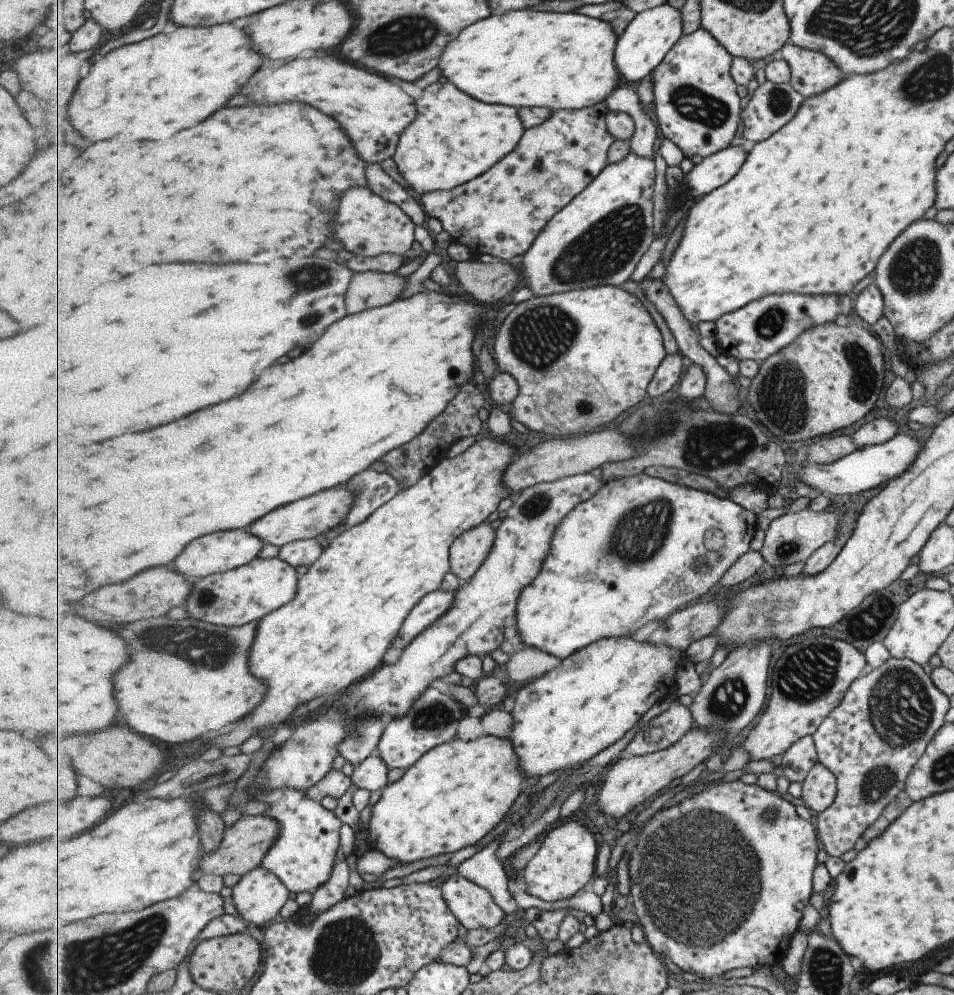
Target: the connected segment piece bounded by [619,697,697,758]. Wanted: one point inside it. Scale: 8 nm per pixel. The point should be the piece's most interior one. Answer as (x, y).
(666, 729)

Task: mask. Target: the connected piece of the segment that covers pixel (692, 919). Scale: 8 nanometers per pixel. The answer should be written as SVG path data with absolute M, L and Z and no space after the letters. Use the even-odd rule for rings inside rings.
M741 780L731 782L719 782L711 785L698 794L689 796L678 804L663 808L656 812L651 820L636 838L632 853L628 862L630 884L630 901L635 907L635 913L644 932L645 940L653 947L656 953L666 956L681 970L691 971L699 978L713 978L723 976L737 968L771 967L783 963L790 950L795 932L799 930L803 910L809 904L809 898L814 893L815 876L815 852L817 852L817 840L815 840L815 825L804 820L797 814L795 804L786 795L765 790L762 786L745 784ZM773 812L775 818L769 820L767 814Z

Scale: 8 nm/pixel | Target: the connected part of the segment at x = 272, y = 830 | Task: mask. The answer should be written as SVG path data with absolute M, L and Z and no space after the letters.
M245 815L233 824L226 827L223 835L223 842L215 852L209 854L203 852L202 870L205 874L217 874L217 876L227 876L227 874L238 874L241 877L250 873L257 867L261 867L269 850L275 846L279 838L279 822L273 820L271 816L263 815Z

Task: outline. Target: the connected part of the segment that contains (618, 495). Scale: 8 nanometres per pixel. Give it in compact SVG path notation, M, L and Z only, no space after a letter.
M647 473L606 481L601 492L595 494L593 498L589 498L587 502L579 504L561 522L561 526L555 532L555 538L551 542L551 554L545 558L541 574L535 578L535 582L531 582L531 586L527 586L523 590L521 598L519 598L517 618L514 622L518 633L516 642L539 648L543 652L549 652L549 654L565 660L594 642L611 637L633 636L637 630L641 630L645 624L653 622L654 619L667 622L667 618L671 614L685 608L689 602L699 600L701 596L705 596L709 590L713 590L717 584L720 584L721 578L727 574L727 571L739 558L749 552L757 529L757 514L747 510L731 498L719 498L712 492L700 491L688 486L681 486L681 484L671 484L665 479L651 478L651 476L647 476Z

